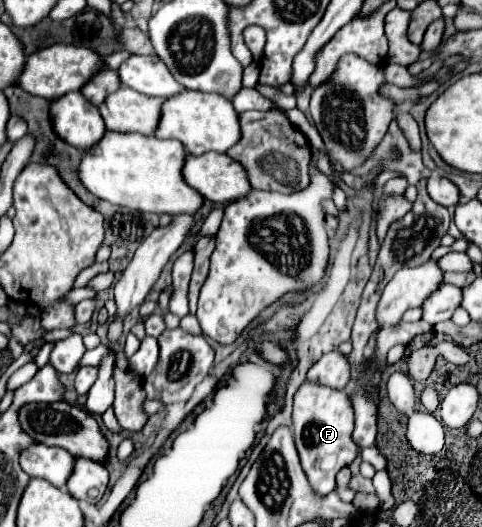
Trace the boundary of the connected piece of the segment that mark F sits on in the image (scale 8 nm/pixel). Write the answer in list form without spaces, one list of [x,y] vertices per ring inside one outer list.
[[[305,381],[293,397],[293,437],[299,451],[301,467],[307,473],[309,485],[319,495],[327,495],[335,489],[335,475],[341,467],[349,467],[359,453],[359,447],[351,439],[353,409],[347,391],[337,391],[325,385]]]

